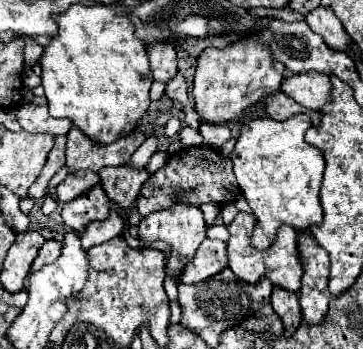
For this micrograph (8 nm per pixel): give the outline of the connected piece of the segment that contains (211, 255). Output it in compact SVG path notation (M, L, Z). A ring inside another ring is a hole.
M204 239L202 245L198 247L192 263L188 263L182 271L180 281L186 285L210 279L218 271L228 267L228 253L226 253L226 243L218 239Z

